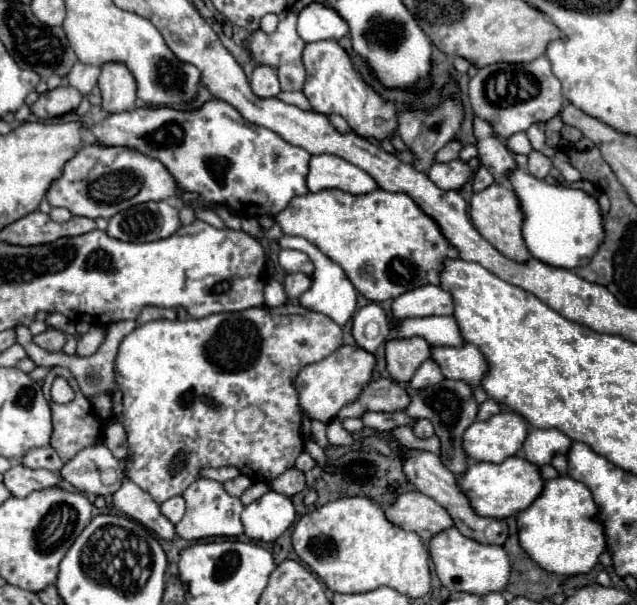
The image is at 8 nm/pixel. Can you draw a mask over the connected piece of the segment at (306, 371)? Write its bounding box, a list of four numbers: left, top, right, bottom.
[294,345,376,423]

